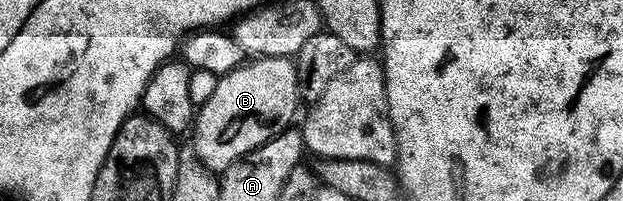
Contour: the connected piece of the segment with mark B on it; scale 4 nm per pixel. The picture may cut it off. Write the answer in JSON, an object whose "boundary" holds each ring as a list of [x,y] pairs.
{"boundary":[[[249,58],[241,67],[236,67],[229,75],[219,76],[210,101],[199,104],[194,120],[196,137],[192,139],[197,157],[204,162],[209,170],[215,173],[223,173],[236,162],[247,160],[252,151],[271,141],[276,135],[280,135],[291,128],[294,123],[292,118],[296,115],[296,106],[301,106],[301,103],[298,73],[296,72],[295,62],[291,58]]]}

